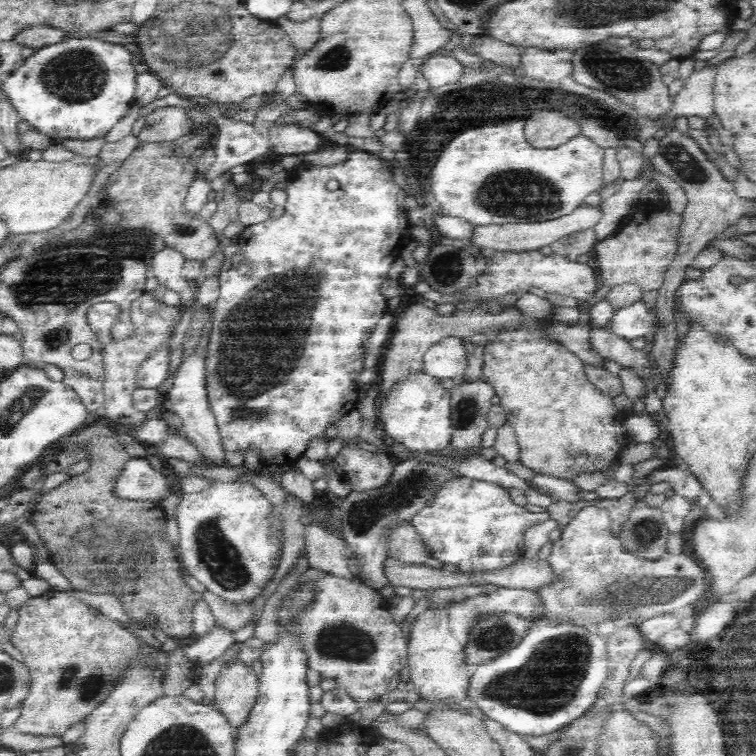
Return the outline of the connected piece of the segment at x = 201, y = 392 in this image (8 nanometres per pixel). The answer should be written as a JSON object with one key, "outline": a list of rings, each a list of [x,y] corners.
{"outline":[[[196,345],[194,350],[183,358],[175,372],[171,389],[165,394],[162,406],[165,410],[180,415],[187,440],[199,449],[202,457],[206,458],[211,464],[220,466],[226,461],[219,427],[206,388],[206,349],[204,346]]]}

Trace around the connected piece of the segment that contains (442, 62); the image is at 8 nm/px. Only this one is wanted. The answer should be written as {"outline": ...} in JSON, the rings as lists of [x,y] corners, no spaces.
{"outline":[[[454,55],[433,56],[429,58],[422,68],[424,77],[432,87],[456,83],[462,76],[466,66]]]}

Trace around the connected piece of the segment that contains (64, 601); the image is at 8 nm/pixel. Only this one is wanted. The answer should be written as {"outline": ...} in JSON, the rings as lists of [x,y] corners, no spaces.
{"outline":[[[53,590],[37,598],[31,597],[18,611],[19,620],[14,628],[13,634],[10,632],[10,635],[8,635],[8,642],[22,653],[24,657],[23,662],[26,663],[26,666],[30,669],[30,677],[32,677],[33,682],[31,683],[28,698],[26,698],[20,706],[20,714],[13,722],[13,730],[20,734],[28,734],[29,736],[62,737],[64,732],[68,732],[74,724],[86,720],[89,714],[95,709],[95,706],[98,706],[98,703],[102,702],[102,699],[106,698],[106,695],[111,692],[112,688],[114,688],[114,682],[118,680],[119,674],[125,667],[125,660],[135,653],[135,648],[137,647],[139,639],[134,634],[131,634],[121,623],[110,620],[109,618],[104,618],[104,616],[100,616],[93,610],[90,610],[85,604],[82,604],[82,602],[78,602],[69,591]]]}

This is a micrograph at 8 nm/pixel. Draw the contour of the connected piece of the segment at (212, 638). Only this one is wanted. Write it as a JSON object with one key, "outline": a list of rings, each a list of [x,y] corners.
{"outline":[[[215,627],[203,638],[184,646],[184,651],[193,664],[201,666],[210,664],[214,660],[220,660],[226,654],[226,650],[231,648],[233,642],[235,641],[232,632]]]}

